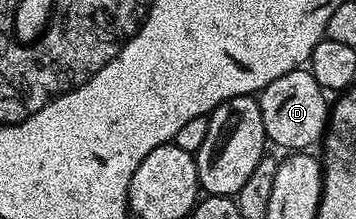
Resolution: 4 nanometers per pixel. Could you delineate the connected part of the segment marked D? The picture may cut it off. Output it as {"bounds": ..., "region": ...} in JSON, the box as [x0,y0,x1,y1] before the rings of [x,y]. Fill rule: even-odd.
{"bounds":[258,67,330,150],"region":[[[303,67],[274,78],[258,94],[262,110],[262,126],[265,137],[284,150],[308,150],[311,144],[319,145],[328,127],[330,100],[324,89],[314,82],[314,78]]]}

